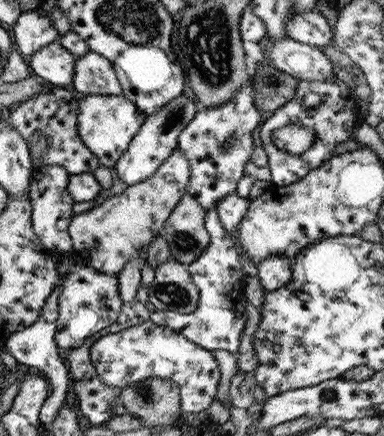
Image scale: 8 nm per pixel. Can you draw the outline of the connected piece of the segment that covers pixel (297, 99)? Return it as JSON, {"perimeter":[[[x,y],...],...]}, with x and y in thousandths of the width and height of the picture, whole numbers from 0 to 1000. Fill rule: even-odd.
{"perimeter":[[[872,170],[862,183],[779,183],[768,220],[708,259],[711,264],[682,282],[677,314],[698,358],[706,417],[727,427],[763,422],[784,413],[797,399],[867,360],[872,335],[917,317],[919,296],[943,280],[932,225],[919,216],[919,206],[898,188],[888,188]],[[753,284],[779,284],[794,294],[810,294],[820,303],[815,333],[784,356],[763,356],[737,346],[711,328],[711,314],[706,314],[711,303],[737,289],[753,289]]]}

